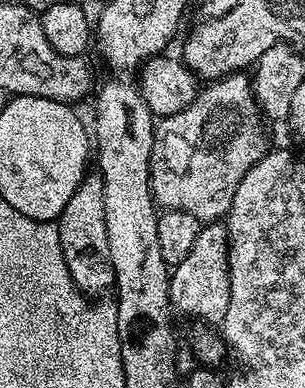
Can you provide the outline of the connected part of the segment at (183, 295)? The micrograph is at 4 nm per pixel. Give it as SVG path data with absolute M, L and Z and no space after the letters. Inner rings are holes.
M208 222L201 227L190 254L171 269L168 277L168 303L192 322L220 326L226 318L230 304L230 278L228 277L228 230L223 223Z

